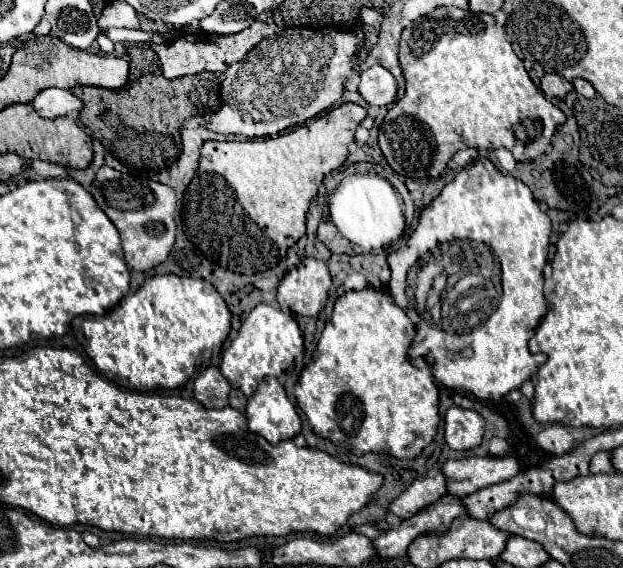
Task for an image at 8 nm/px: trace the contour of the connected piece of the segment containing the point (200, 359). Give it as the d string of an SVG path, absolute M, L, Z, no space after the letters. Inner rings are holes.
M166 274L166 276L152 276L152 278L146 278L146 282L144 282L134 294L124 296L124 298L120 300L120 304L118 304L114 310L110 310L108 314L104 314L104 316L94 316L94 314L76 316L76 318L72 320L72 326L74 326L74 330L84 338L84 350L86 350L86 354L92 358L92 362L96 364L96 368L98 368L110 382L120 384L122 388L128 388L128 390L152 390L152 388L159 388L159 390L149 391L158 393L158 391L162 390L160 388L182 388L182 384L184 384L186 380L190 380L202 364L210 362L212 352L218 350L218 348L222 348L222 342L226 340L226 336L228 336L228 332L230 332L230 310L228 310L226 302L222 300L222 296L216 292L216 288L214 288L208 280L202 280L202 278L186 278L186 276L176 276L176 274Z

